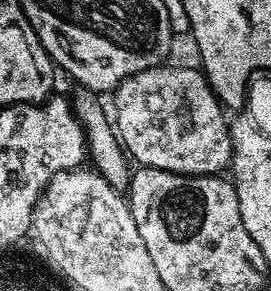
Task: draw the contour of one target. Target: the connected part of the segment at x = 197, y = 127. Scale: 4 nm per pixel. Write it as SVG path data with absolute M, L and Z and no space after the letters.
M162 67L152 68L149 71L143 71L138 75L132 75L131 78L125 79L114 92L116 98L116 115L114 111L114 126L119 134L121 143L124 144L124 150L133 160L137 159L140 167L153 167L154 169L162 169L169 171L175 175L208 175L219 176L221 173L227 172L232 166L232 129L230 126L229 116L226 114L225 108L219 99L216 98L212 87L208 84L208 80L200 78L200 76L186 71L167 70Z

